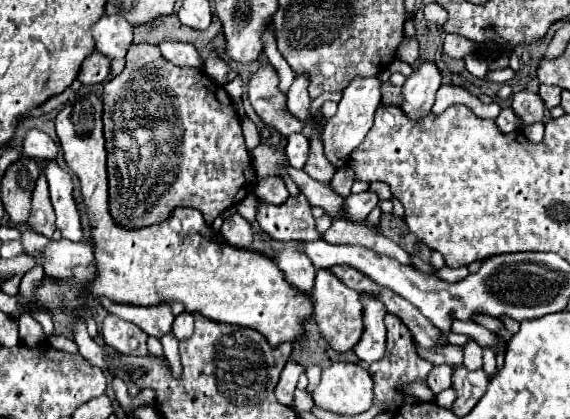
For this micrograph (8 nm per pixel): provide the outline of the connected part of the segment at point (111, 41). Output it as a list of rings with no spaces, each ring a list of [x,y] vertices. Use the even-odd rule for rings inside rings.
[[[101,16],[93,24],[95,50],[107,58],[123,58],[133,42],[133,26],[123,16]]]

